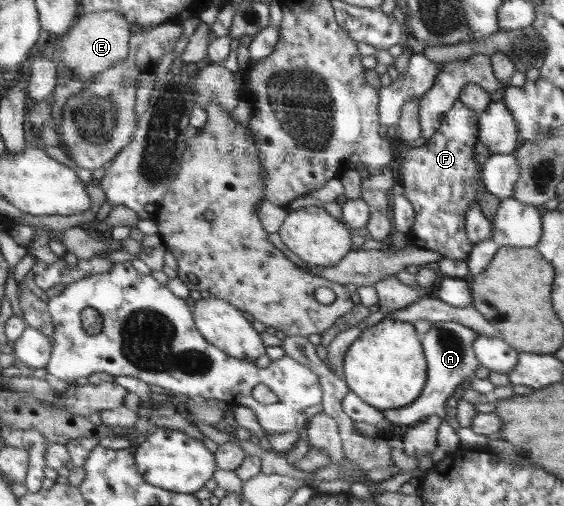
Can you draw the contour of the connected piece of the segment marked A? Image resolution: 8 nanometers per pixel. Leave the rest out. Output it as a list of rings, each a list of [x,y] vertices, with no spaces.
[[[447,321],[432,323],[431,329],[425,334],[421,341],[427,358],[427,384],[415,402],[407,404],[406,407],[384,410],[383,418],[392,427],[399,426],[404,429],[406,425],[413,426],[428,416],[437,415],[440,419],[447,420],[452,428],[457,429],[461,427],[457,418],[448,416],[444,406],[446,402],[453,402],[466,384],[476,378],[475,370],[479,368],[480,362],[473,350],[473,340],[477,333],[458,322]]]

